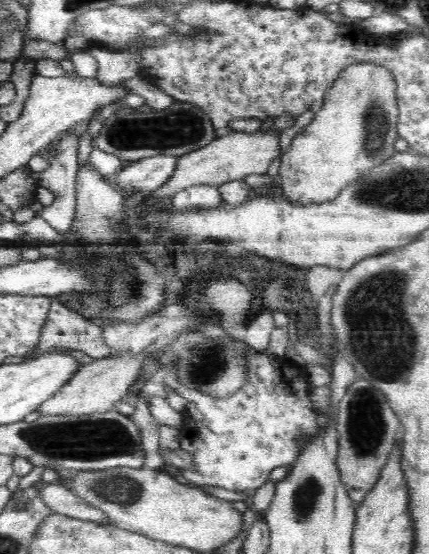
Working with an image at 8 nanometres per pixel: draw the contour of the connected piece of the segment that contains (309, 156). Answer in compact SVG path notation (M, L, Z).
M375 62L351 64L336 74L336 80L325 93L313 121L294 136L287 154L281 160L279 183L283 194L295 203L329 201L345 185L376 166L383 165L395 153L398 130L397 84L388 66Z

